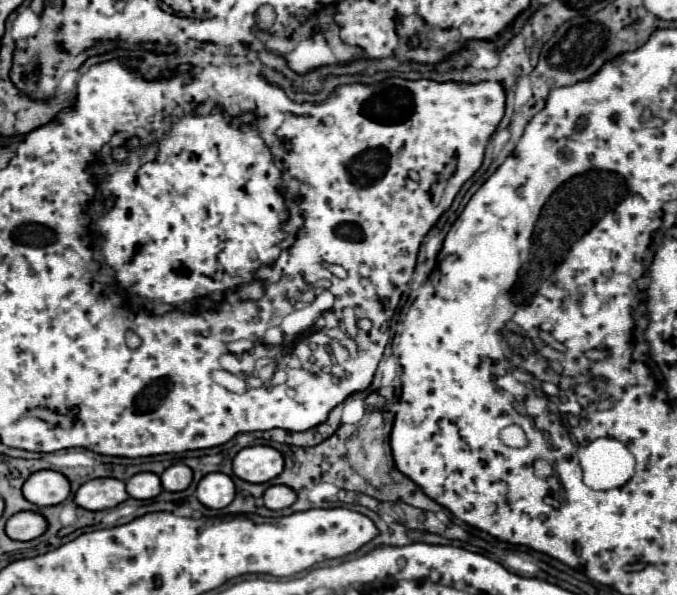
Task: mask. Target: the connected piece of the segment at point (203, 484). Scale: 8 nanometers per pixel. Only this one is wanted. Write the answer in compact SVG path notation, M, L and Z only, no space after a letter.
M212 472L206 474L200 482L198 482L198 500L206 506L206 508L226 508L236 494L234 482L230 476L222 474L222 472Z

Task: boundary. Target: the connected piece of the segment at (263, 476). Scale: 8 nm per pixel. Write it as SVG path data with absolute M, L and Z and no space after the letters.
M248 446L234 458L234 474L246 482L270 482L282 470L284 458L272 446Z

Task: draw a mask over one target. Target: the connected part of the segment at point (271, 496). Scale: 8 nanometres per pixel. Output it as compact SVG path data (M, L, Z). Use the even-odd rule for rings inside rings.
M270 486L266 492L264 492L264 506L270 508L270 510L282 510L282 508L288 508L296 502L296 492L288 486Z

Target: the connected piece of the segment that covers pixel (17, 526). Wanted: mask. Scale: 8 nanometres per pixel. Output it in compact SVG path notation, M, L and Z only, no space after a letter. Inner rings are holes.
M32 510L16 512L8 522L6 522L6 534L12 540L34 540L42 536L48 530L48 520Z

